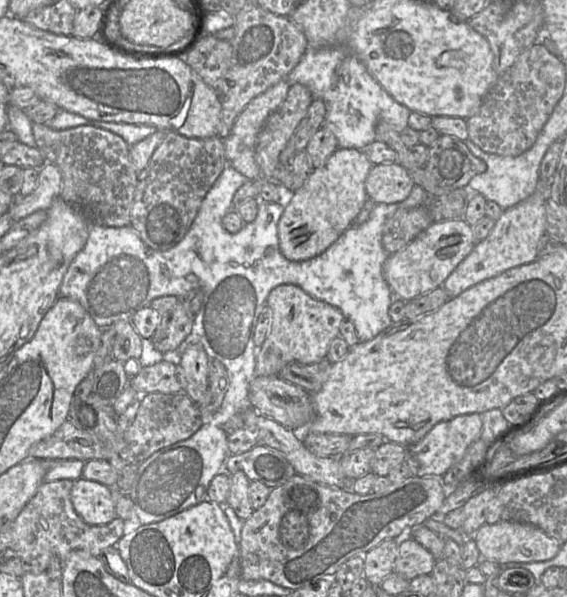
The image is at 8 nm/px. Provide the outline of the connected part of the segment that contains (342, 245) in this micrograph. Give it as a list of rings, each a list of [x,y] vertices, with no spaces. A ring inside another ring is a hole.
[[[226,165],[207,192],[186,235],[178,244],[166,251],[149,248],[131,226],[106,227],[90,224],[87,242],[69,265],[59,287],[58,297],[79,302],[101,329],[110,327],[120,320],[131,322],[131,318],[139,310],[149,306],[156,298],[176,296],[183,299],[195,288],[203,291],[204,298],[195,315],[191,334],[202,344],[208,358],[220,361],[226,368],[228,375],[226,394],[220,409],[212,419],[203,423],[190,438],[160,449],[139,464],[129,494],[141,525],[163,521],[206,500],[207,490],[213,477],[226,472],[225,461],[230,455],[228,436],[235,430],[245,427],[244,412],[251,407],[249,387],[255,377],[258,350],[253,342],[253,334],[271,290],[283,284],[297,285],[311,297],[340,310],[344,318],[353,323],[359,342],[373,339],[393,324],[388,311],[394,296],[383,274],[384,264],[389,257],[382,245],[385,222],[399,209],[427,205],[430,200],[426,191],[415,185],[408,198],[402,202],[376,204],[365,223],[348,227],[320,255],[304,261],[290,261],[283,256],[279,246],[278,222],[283,214],[285,201],[259,202],[255,220],[244,224],[235,234],[230,234],[223,228],[222,219],[232,210],[235,192],[247,181],[245,176],[230,165]]]

